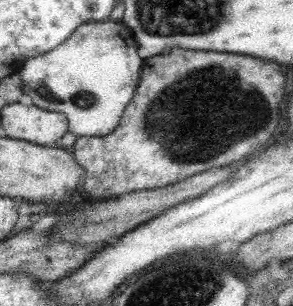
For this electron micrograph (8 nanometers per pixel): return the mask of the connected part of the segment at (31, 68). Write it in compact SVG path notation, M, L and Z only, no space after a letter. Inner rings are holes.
M83 23L69 38L52 51L27 58L16 72L21 80L21 91L31 99L32 104L45 111L55 111L67 119L68 131L76 137L101 137L111 133L120 121L124 107L135 93L143 60L137 51L133 33L125 23Z

